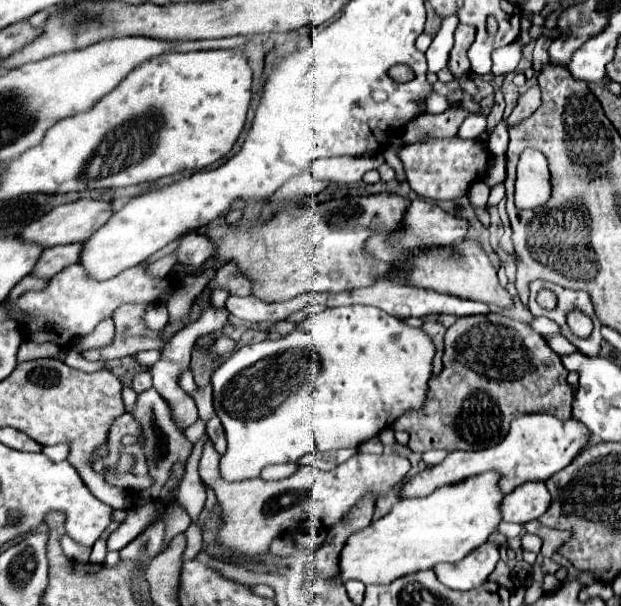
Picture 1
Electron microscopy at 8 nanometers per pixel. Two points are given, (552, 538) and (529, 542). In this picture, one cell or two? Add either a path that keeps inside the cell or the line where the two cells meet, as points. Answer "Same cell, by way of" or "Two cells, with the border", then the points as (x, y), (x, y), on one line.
Two cells, with the border (525, 531), (538, 535), (541, 538), (542, 549), (540, 550), (540, 553)

